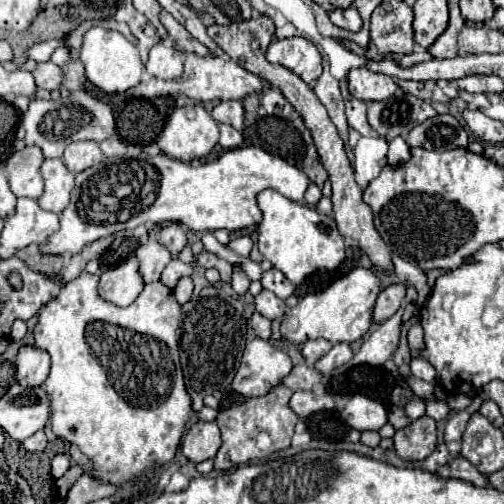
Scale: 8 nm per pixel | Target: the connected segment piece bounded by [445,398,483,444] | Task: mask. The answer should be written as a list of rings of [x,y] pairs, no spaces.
[[[475,398],[473,404],[471,404],[467,410],[455,412],[455,414],[447,420],[447,426],[445,426],[445,442],[447,442],[447,444],[449,444],[449,442],[459,442],[459,440],[461,440],[463,430],[465,430],[465,426],[467,426],[467,420],[471,418],[473,412],[479,410],[481,402],[483,402],[481,398]]]

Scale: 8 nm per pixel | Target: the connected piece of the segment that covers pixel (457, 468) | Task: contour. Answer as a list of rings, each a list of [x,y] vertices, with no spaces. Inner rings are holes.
[[[461,456],[451,460],[449,468],[451,468],[451,474],[449,474],[451,478],[461,478],[461,480],[467,480],[467,482],[471,482],[475,486],[487,486],[489,484],[487,476],[481,474],[469,460],[465,460]]]

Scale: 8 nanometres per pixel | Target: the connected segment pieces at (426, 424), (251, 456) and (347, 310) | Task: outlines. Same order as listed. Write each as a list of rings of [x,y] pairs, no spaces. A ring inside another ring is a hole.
[[[429,416],[413,420],[407,428],[397,430],[393,440],[395,450],[403,460],[423,460],[435,450],[437,444],[435,420]]]
[[[277,384],[271,392],[259,398],[249,398],[243,404],[231,406],[217,416],[217,424],[223,434],[223,444],[215,456],[215,470],[229,470],[233,466],[245,464],[249,460],[261,460],[277,450],[283,450],[291,444],[293,428],[299,420],[299,416],[289,408],[289,398],[293,396],[293,390]],[[261,436],[267,436],[269,444],[261,446]]]
[[[353,268],[347,276],[335,280],[331,286],[317,294],[307,294],[299,300],[295,308],[289,308],[281,322],[281,336],[293,346],[301,346],[307,340],[325,338],[331,344],[339,342],[355,342],[359,340],[371,326],[371,312],[377,294],[381,292],[381,282],[373,270]]]

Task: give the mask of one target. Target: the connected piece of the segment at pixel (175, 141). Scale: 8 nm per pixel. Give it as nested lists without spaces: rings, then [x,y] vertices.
[[[199,104],[177,108],[169,116],[161,136],[156,139],[167,156],[181,162],[207,156],[217,142],[219,126]]]

